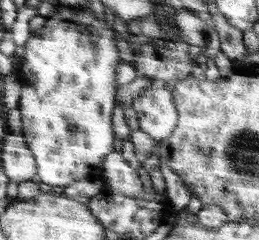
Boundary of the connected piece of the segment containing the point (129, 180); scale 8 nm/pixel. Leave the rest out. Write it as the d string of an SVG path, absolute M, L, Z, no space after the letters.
M115 149L106 159L103 159L100 176L107 190L120 192L132 198L138 198L142 194L143 184L140 176L122 158L120 149Z

